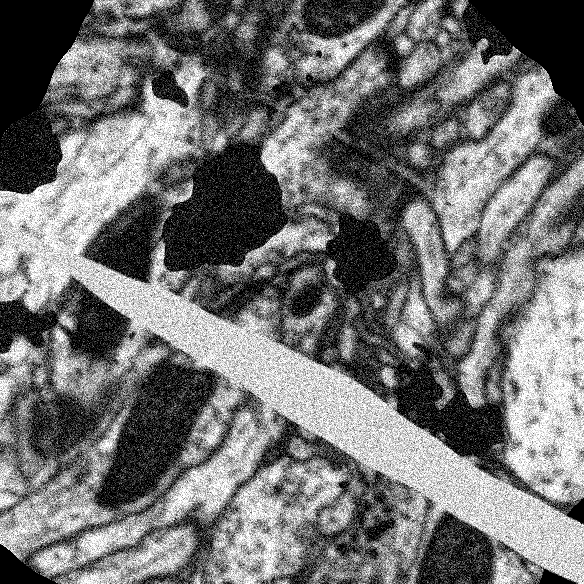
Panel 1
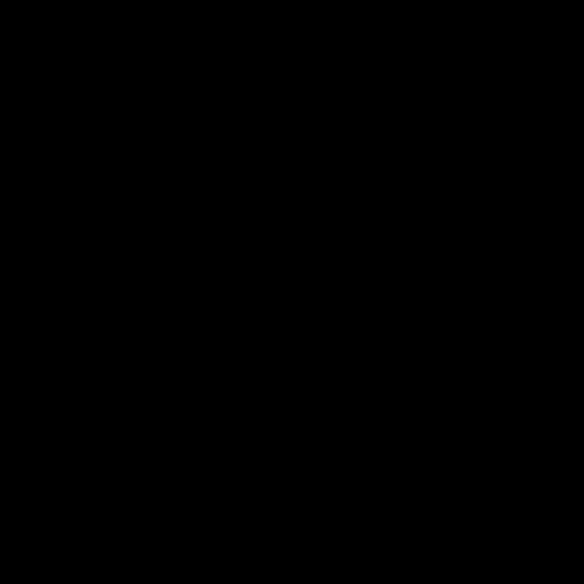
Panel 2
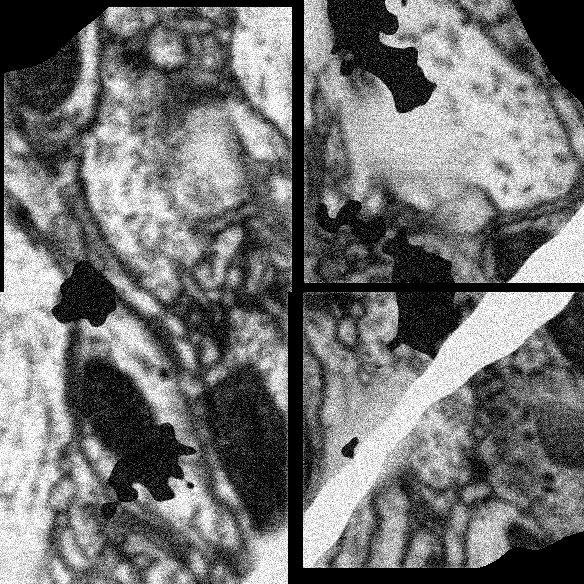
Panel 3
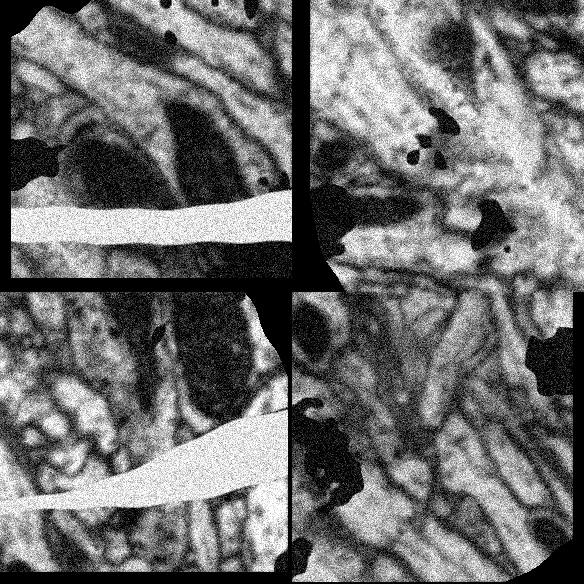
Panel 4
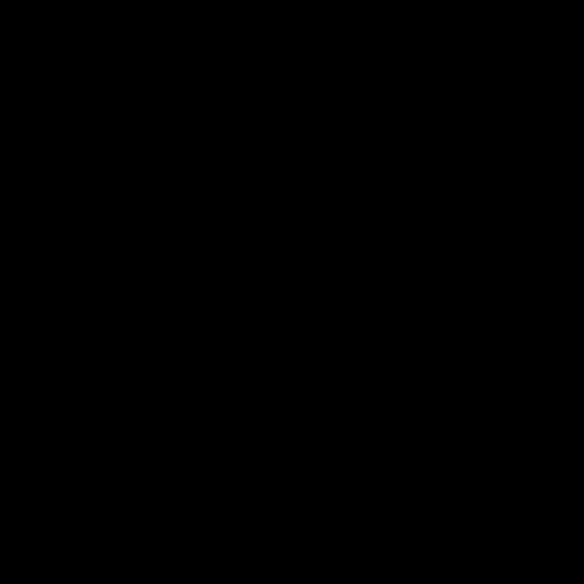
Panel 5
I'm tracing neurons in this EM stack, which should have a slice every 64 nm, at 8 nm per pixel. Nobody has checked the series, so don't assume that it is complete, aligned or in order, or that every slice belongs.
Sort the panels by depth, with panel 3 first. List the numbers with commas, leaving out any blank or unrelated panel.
3, 1, 4

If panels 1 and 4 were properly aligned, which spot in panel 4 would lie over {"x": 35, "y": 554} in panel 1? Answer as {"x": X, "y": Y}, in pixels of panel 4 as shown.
{"x": 99, "y": 41}

